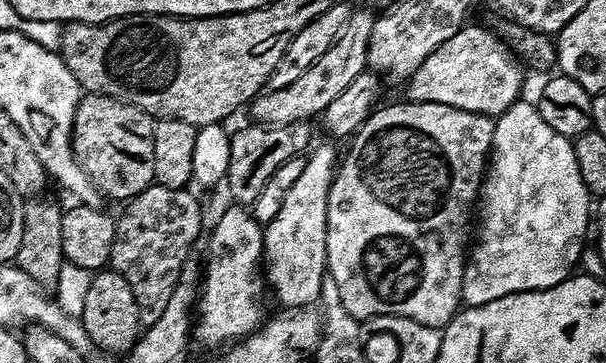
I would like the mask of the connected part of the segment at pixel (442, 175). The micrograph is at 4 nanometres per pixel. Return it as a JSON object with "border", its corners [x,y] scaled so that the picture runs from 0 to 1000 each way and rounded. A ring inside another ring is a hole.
{"border":[[[665,281],[667,287],[647,287],[642,298],[632,292],[622,295],[614,317],[601,333],[601,342],[579,377],[581,399],[574,408],[574,421],[566,421],[564,438],[559,444],[553,485],[548,493],[548,510],[541,526],[541,642],[538,645],[538,700],[541,702],[541,744],[540,758],[551,766],[551,788],[558,788],[558,821],[564,821],[564,843],[571,843],[571,854],[589,882],[599,887],[612,882],[616,871],[662,871],[663,876],[677,876],[683,887],[696,887],[696,898],[710,898],[711,904],[724,904],[731,909],[743,890],[754,860],[762,846],[759,813],[762,810],[762,766],[766,763],[766,730],[769,725],[769,686],[776,672],[776,628],[772,639],[772,614],[781,614],[782,576],[789,562],[792,521],[799,504],[802,482],[802,455],[809,438],[812,416],[812,355],[815,331],[810,320],[797,320],[785,314],[776,303],[756,303],[749,292],[729,292],[728,287],[688,287],[685,281]]]}

